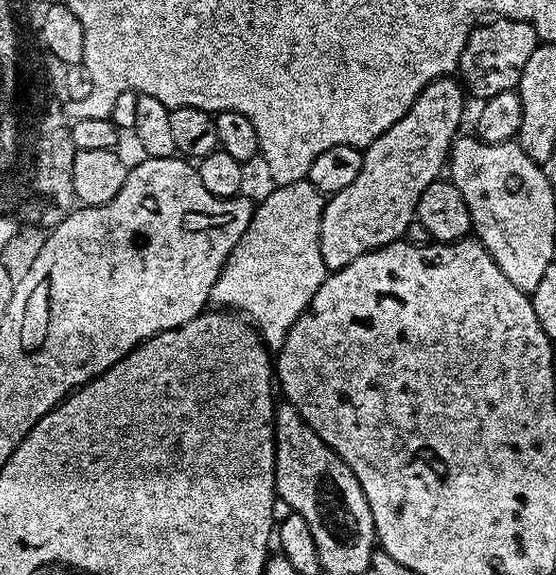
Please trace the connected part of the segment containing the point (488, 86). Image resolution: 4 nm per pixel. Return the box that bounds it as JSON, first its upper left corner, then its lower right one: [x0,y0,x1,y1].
[458,18,538,102]

